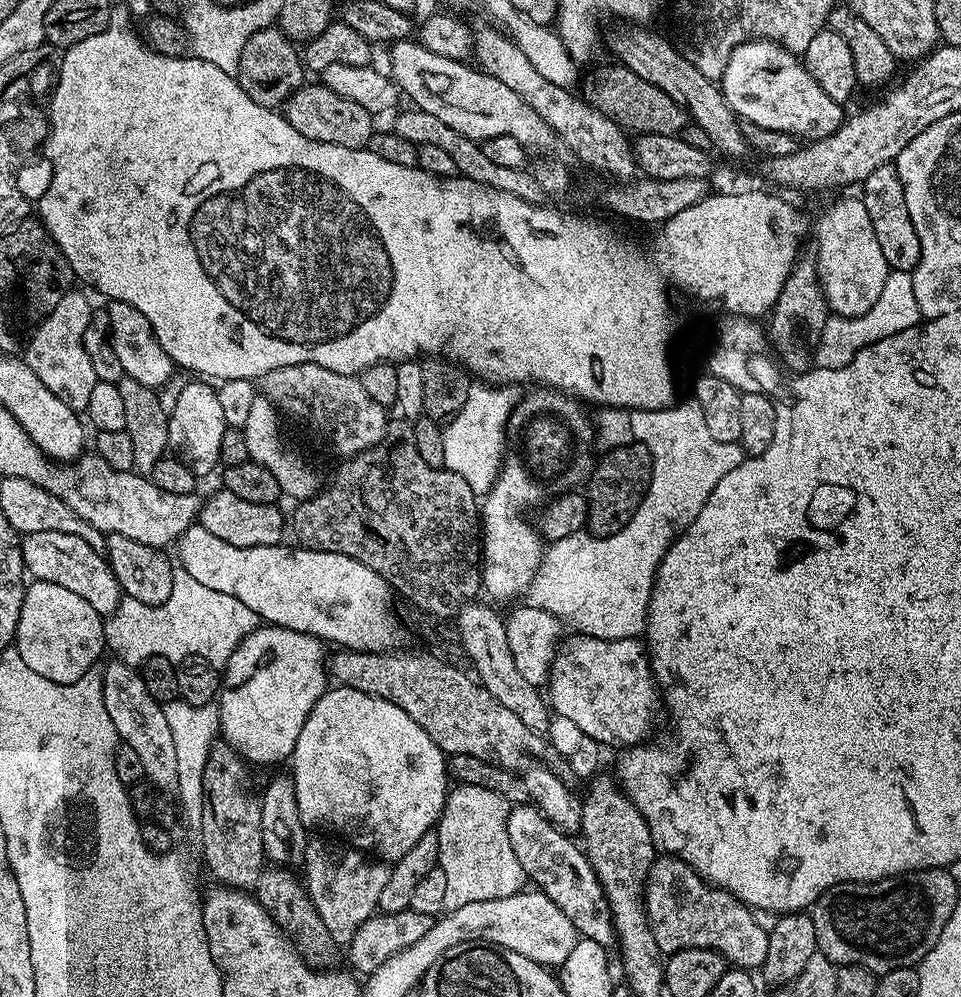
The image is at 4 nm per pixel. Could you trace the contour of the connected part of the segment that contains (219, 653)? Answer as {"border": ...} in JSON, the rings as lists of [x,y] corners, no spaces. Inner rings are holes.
{"border":[[[177,570],[174,574],[174,590],[170,590],[170,598],[166,598],[166,602],[147,604],[127,598],[121,599],[120,605],[112,611],[112,615],[104,620],[104,639],[110,652],[112,648],[113,657],[133,666],[147,665],[155,656],[173,662],[185,660],[188,656],[200,656],[220,670],[228,663],[230,654],[234,654],[240,641],[246,639],[254,629],[261,627],[261,624],[260,617],[245,603],[231,597],[230,594],[220,594],[210,590],[190,574]]]}

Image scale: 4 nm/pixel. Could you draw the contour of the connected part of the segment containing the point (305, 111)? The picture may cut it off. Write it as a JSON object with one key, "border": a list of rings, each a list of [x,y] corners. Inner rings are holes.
{"border":[[[323,82],[305,83],[283,105],[282,115],[290,122],[290,126],[294,126],[294,130],[298,130],[298,134],[334,146],[367,148],[374,131],[373,113],[362,110],[362,106],[358,106],[358,102],[350,102],[350,98],[342,98],[342,94],[334,94],[334,90],[327,88]]]}

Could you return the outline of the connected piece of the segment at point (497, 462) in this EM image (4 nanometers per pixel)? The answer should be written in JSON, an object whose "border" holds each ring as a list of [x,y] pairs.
{"border":[[[484,382],[473,383],[466,398],[466,406],[443,425],[442,450],[444,467],[458,474],[466,481],[466,486],[477,494],[486,494],[492,488],[492,481],[500,471],[506,451],[504,427],[508,424],[508,415],[514,412],[514,396],[507,387],[489,386]]]}

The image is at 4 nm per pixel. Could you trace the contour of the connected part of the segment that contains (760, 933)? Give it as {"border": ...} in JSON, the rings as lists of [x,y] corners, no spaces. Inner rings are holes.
{"border":[[[661,855],[653,862],[648,879],[644,882],[644,909],[650,922],[650,930],[654,934],[654,942],[658,942],[661,954],[671,954],[683,948],[701,948],[722,954],[722,958],[728,961],[729,965],[738,968],[760,970],[764,967],[768,930],[758,926],[753,911],[747,905],[734,899],[724,889],[708,883],[677,856]]]}

